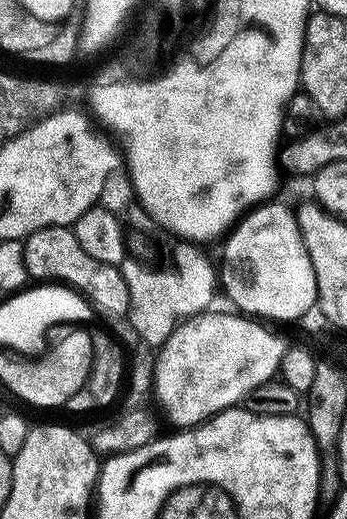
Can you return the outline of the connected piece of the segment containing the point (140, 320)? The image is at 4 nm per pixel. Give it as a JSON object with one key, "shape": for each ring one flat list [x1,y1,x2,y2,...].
{"shape":[[184,244,177,257,179,271,175,269,151,269,148,264,138,259,127,257,121,263,120,269,129,293,129,313,127,322,133,326,133,331,145,343,150,343,153,349,160,348,167,341,169,334,175,330,183,319,200,315,210,306,215,291,215,271,212,265,199,253,200,248,194,244]]}

